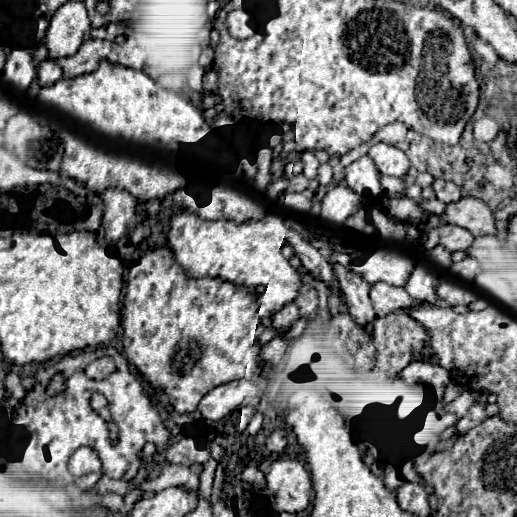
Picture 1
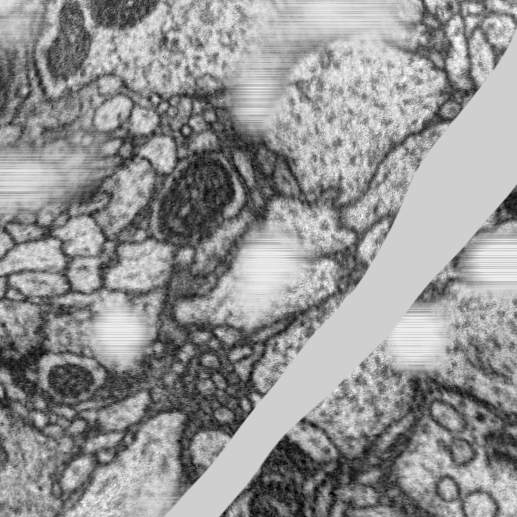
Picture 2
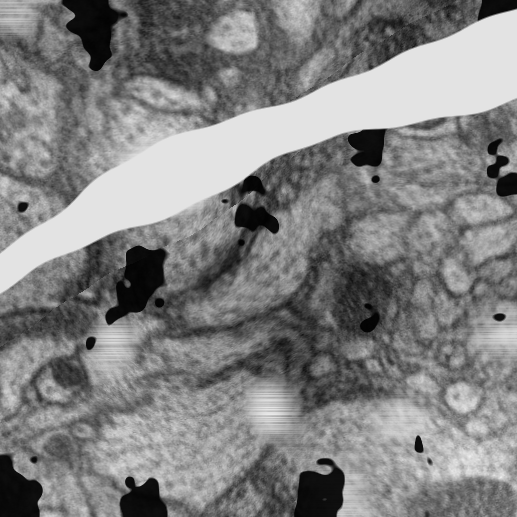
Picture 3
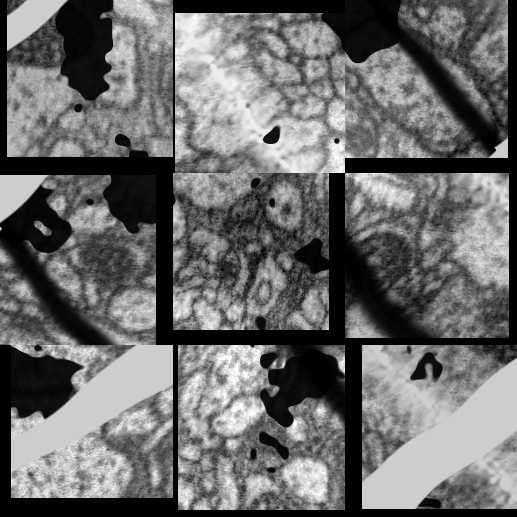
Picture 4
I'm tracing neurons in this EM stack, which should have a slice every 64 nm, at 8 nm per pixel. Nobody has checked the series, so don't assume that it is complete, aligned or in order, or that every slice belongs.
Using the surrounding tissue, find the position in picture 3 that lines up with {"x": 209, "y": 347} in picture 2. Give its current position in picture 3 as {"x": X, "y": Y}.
{"x": 297, "y": 175}

